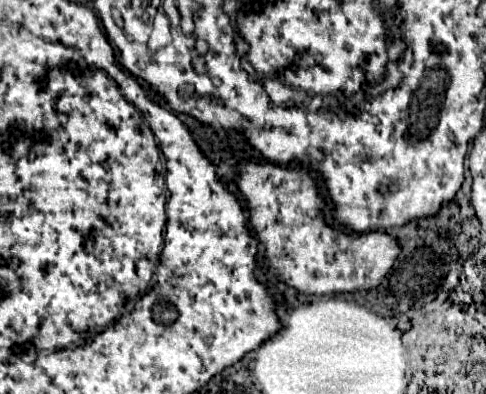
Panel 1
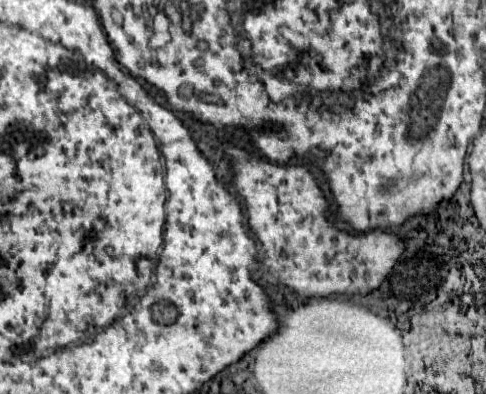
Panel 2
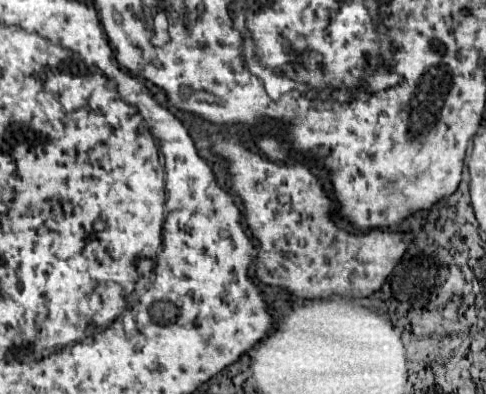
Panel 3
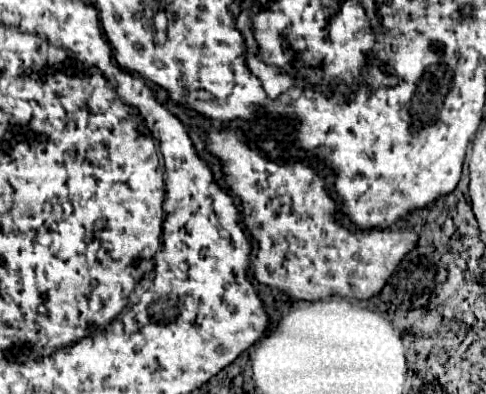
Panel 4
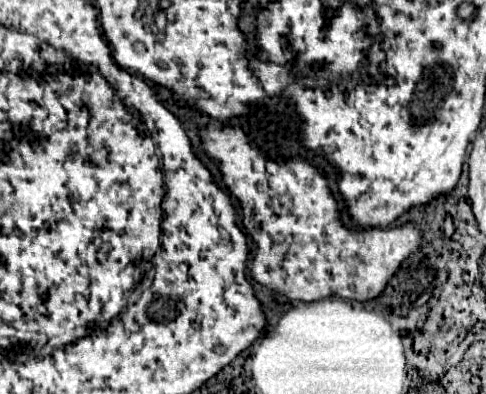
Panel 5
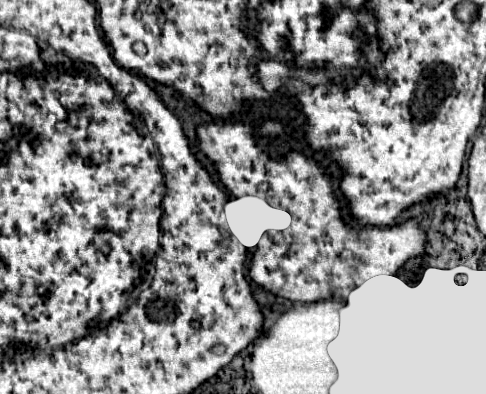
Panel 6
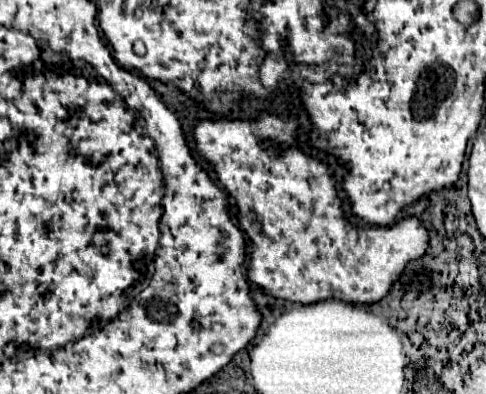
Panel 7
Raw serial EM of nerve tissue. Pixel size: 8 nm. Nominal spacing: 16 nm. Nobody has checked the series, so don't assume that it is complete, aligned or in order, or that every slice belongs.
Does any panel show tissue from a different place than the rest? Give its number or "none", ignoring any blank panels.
none

